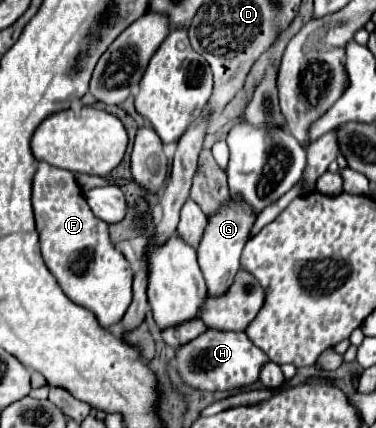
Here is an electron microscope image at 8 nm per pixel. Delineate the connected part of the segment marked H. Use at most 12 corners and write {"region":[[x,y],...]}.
{"region":[[207,329],[175,349],[185,385],[251,385],[265,359],[241,331]]}

